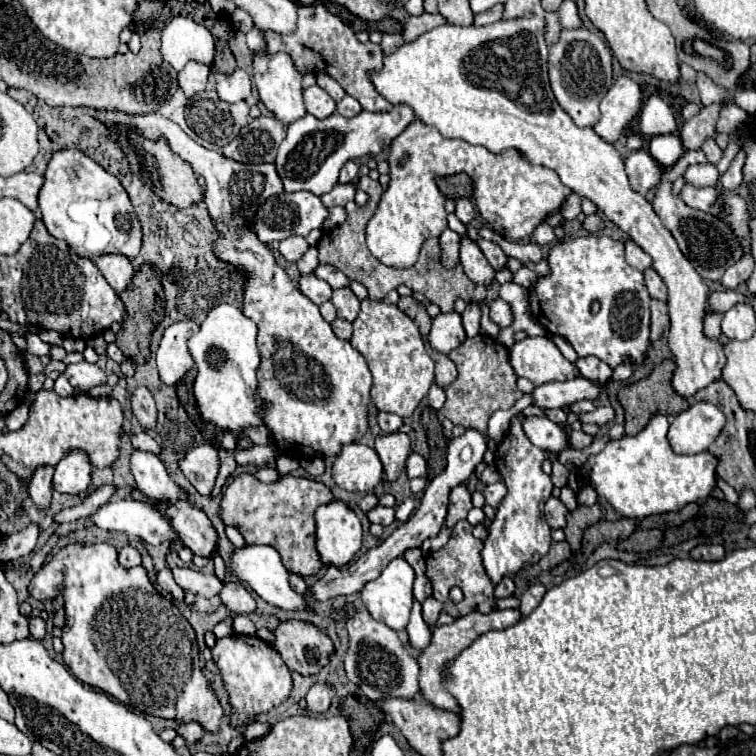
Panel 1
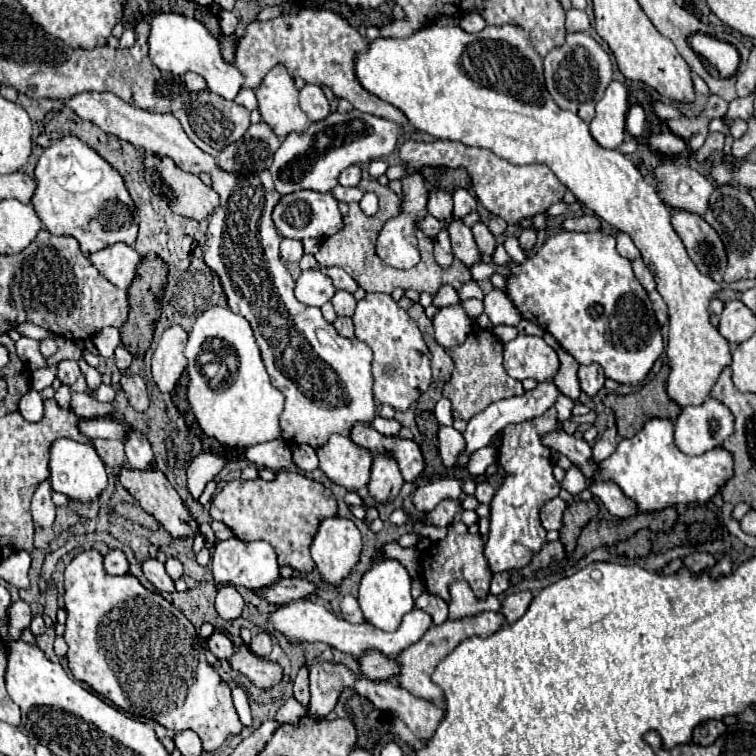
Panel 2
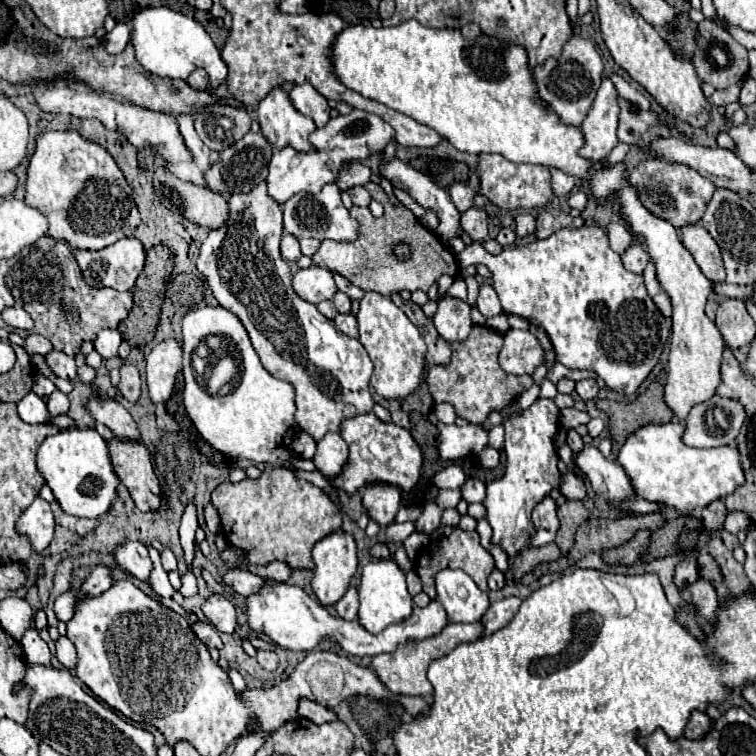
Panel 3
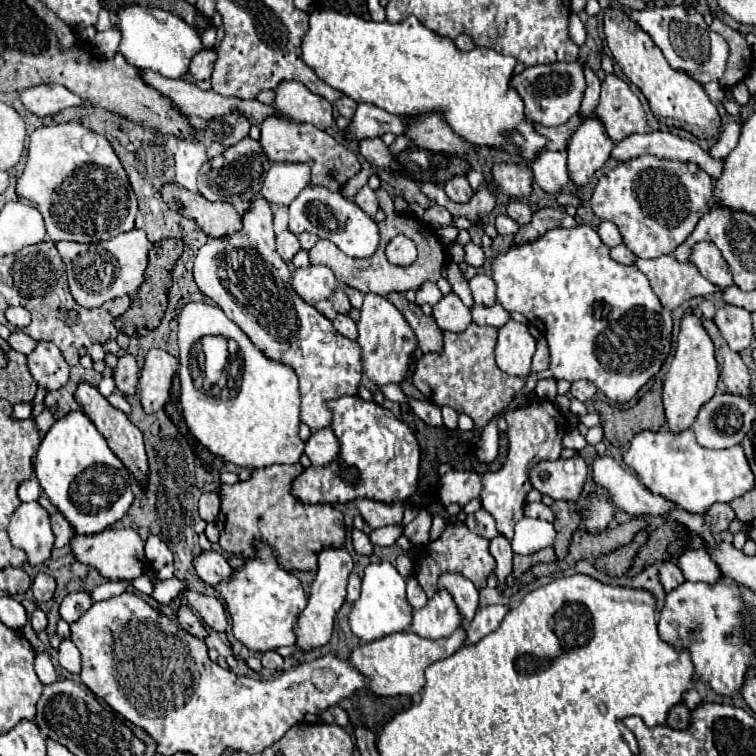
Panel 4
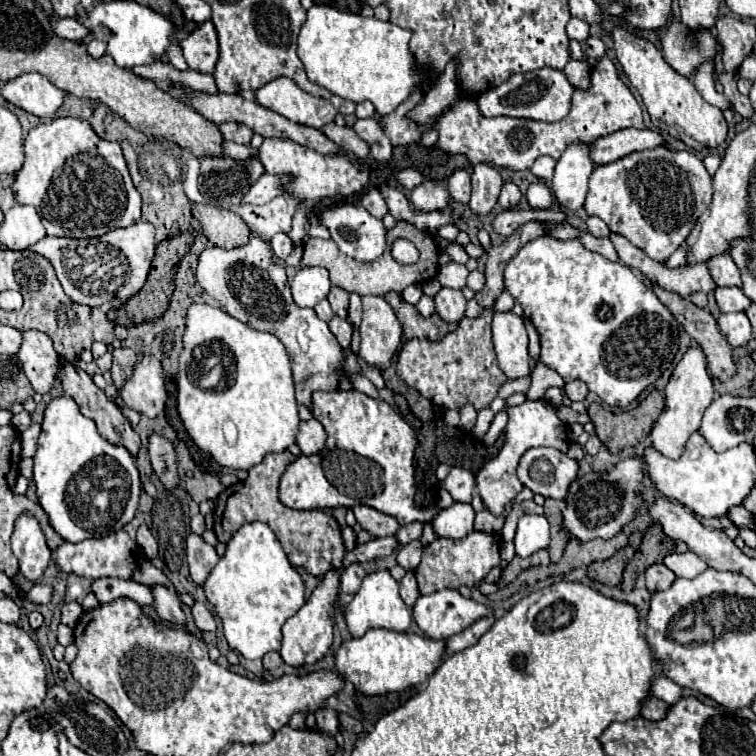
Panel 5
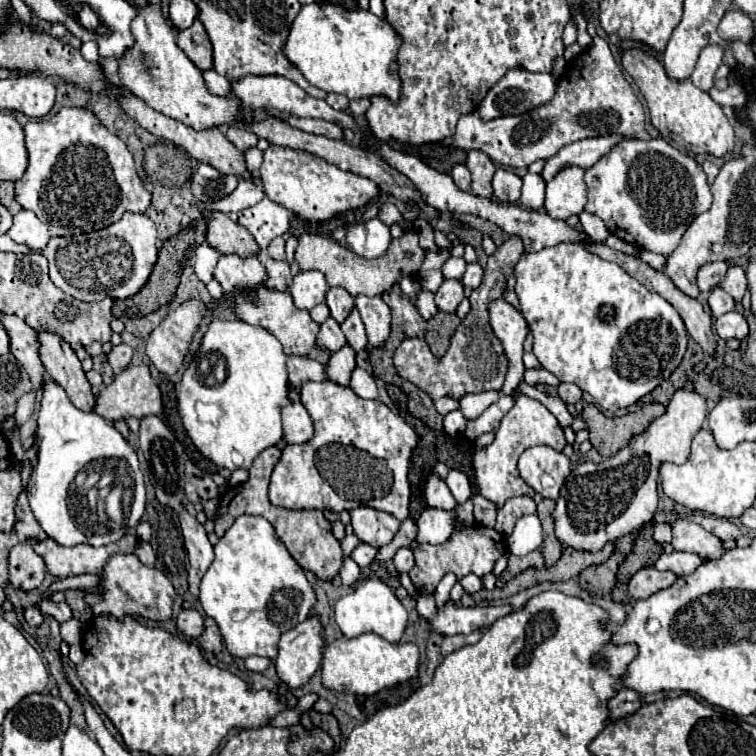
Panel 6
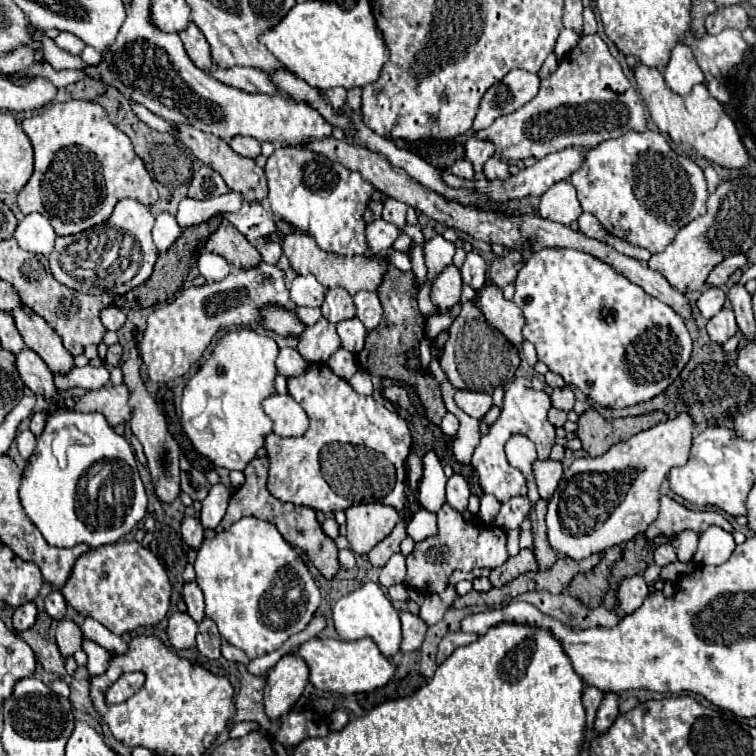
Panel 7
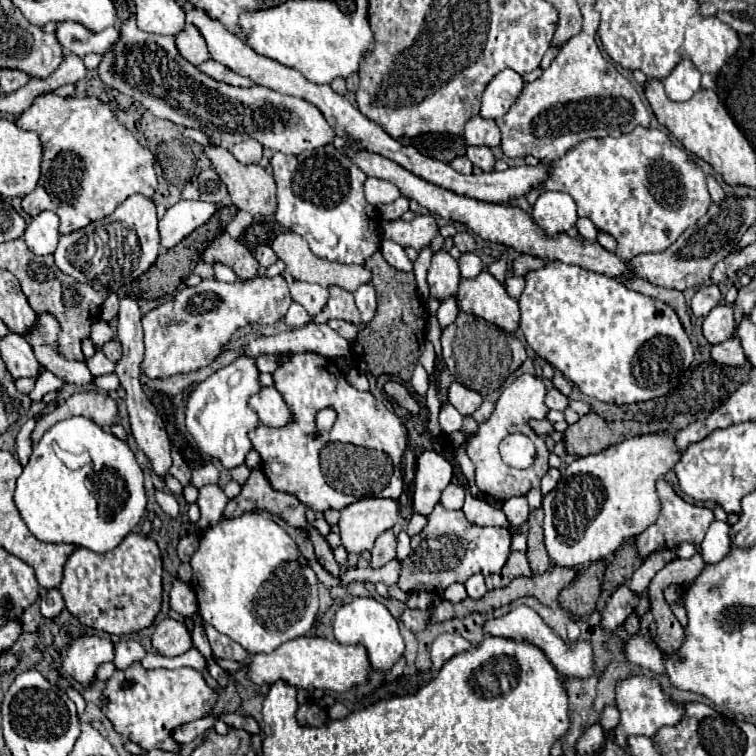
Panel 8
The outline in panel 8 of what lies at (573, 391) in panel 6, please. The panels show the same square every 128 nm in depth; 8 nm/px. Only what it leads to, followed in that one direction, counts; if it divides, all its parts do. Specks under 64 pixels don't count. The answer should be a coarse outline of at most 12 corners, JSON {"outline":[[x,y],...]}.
{"outline":[[556,388],[548,390],[546,406],[566,410],[568,398]]}

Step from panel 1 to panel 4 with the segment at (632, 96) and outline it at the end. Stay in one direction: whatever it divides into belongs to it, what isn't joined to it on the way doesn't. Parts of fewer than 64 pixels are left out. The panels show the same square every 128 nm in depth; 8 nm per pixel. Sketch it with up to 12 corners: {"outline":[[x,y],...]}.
{"outline":[[588,118],[568,142],[570,182],[586,186],[614,142]]}

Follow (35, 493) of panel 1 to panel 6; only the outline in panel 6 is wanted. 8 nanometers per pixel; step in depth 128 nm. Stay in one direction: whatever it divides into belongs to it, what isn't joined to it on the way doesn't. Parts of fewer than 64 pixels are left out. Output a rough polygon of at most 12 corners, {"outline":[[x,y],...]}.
{"outline":[[30,540],[10,550],[8,584],[32,592],[46,574]]}

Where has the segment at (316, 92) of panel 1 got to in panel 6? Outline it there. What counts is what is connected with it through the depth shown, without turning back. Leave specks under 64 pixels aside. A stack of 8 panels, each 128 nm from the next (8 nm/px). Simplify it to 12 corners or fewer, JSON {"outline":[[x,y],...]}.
{"outline":[[242,76],[246,106],[322,118],[360,132],[350,114],[312,98],[284,76]]}

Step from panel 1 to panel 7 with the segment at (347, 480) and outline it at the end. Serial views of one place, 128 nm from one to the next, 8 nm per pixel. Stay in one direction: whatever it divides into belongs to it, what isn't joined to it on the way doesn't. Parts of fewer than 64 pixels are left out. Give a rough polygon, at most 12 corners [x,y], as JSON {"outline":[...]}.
{"outline":[[272,394],[262,410],[278,436],[302,436],[306,412],[290,396]]}

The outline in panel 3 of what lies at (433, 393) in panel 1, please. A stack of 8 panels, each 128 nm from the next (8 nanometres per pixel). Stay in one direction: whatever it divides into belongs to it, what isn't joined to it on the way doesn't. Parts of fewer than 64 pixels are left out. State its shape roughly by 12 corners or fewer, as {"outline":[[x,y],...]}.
{"outline":[[436,404],[438,420],[454,424],[456,412],[450,404]]}

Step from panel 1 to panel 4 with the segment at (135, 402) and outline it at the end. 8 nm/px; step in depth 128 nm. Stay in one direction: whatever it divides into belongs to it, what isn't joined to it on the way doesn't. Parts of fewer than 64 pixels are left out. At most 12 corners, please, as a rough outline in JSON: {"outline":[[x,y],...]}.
{"outline":[[132,354],[118,358],[114,382],[124,396],[134,396],[140,370]]}

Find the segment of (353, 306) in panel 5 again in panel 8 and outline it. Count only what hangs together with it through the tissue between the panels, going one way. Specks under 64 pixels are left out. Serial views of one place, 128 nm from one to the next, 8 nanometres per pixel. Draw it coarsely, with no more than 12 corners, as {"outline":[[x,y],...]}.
{"outline":[[328,320],[328,326],[352,342],[358,326],[346,320]]}

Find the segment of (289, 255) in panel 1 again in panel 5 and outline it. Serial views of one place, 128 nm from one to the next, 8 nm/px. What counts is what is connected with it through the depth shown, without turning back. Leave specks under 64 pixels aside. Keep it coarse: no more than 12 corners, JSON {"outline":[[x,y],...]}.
{"outline":[[286,234],[270,240],[274,254],[280,260],[292,252],[292,242]]}

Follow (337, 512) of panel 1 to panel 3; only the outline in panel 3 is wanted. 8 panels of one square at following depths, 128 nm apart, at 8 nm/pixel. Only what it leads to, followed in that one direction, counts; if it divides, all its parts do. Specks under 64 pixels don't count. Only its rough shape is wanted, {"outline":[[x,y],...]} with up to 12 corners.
{"outline":[[354,538],[314,546],[312,590],[330,608],[346,594],[358,558]]}

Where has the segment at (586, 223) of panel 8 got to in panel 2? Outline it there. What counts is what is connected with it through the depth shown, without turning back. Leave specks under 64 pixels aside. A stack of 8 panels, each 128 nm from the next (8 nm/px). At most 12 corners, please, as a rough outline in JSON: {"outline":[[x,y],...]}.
{"outline":[[618,232],[616,250],[628,260],[640,256],[626,232]]}

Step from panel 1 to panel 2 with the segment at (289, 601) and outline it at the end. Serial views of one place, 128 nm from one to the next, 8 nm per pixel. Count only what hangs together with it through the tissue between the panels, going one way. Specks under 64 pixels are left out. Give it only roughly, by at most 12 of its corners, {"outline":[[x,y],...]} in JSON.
{"outline":[[216,542],[214,580],[246,588],[280,578],[270,544]]}

